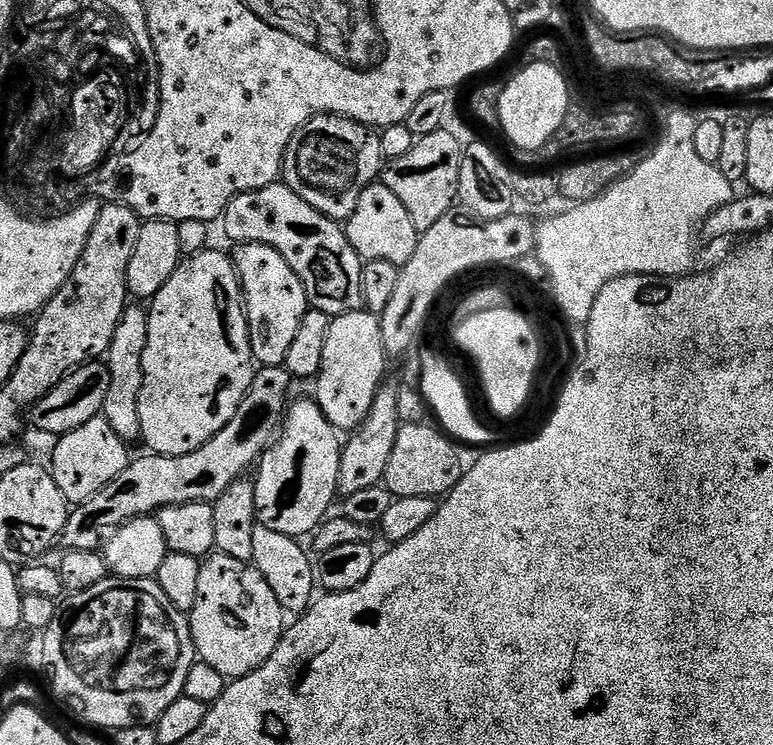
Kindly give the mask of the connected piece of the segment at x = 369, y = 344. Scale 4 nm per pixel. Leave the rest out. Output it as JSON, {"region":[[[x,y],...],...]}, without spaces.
{"region":[[[361,310],[335,317],[326,334],[326,351],[323,352],[319,376],[315,377],[314,399],[326,414],[326,418],[338,430],[355,430],[370,414],[370,406],[376,393],[385,383],[384,360],[386,353],[382,342],[382,326],[379,316]]]}

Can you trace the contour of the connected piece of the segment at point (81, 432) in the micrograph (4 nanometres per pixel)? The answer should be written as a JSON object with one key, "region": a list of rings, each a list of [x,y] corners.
{"region":[[[103,415],[95,416],[90,422],[82,422],[78,430],[70,430],[53,444],[56,445],[52,448],[50,471],[54,482],[58,482],[58,490],[62,490],[72,506],[86,503],[98,494],[98,490],[110,486],[110,482],[114,482],[130,462],[129,445],[114,434],[110,422],[106,422]]]}

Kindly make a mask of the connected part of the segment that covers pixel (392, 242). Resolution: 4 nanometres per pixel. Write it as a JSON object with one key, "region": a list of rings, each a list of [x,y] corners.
{"region":[[[382,182],[371,184],[362,190],[362,198],[358,198],[358,206],[354,206],[354,214],[350,214],[346,222],[346,231],[350,246],[354,246],[364,262],[385,260],[402,266],[410,262],[418,239],[414,222],[410,222],[410,214],[406,214],[406,206],[402,206],[398,197]]]}

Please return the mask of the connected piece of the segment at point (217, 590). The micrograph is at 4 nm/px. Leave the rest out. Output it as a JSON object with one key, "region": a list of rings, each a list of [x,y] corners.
{"region":[[[212,554],[200,565],[198,574],[198,602],[194,602],[190,613],[192,641],[196,647],[199,663],[214,666],[218,674],[229,681],[240,680],[246,674],[258,670],[274,654],[278,642],[286,631],[284,607],[274,598],[266,578],[249,561]]]}

